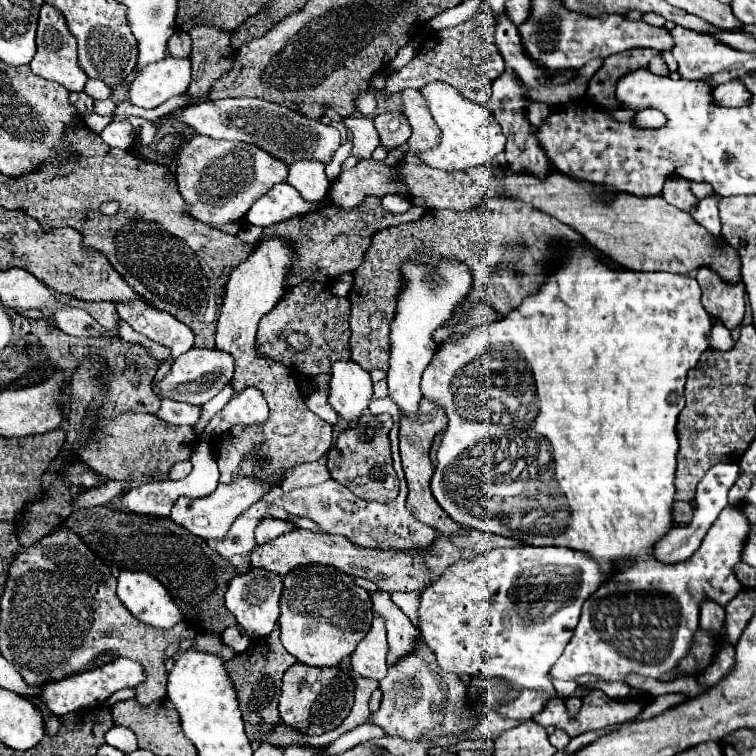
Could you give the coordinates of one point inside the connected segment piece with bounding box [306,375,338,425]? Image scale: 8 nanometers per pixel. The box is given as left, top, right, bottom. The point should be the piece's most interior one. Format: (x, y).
(317, 402)

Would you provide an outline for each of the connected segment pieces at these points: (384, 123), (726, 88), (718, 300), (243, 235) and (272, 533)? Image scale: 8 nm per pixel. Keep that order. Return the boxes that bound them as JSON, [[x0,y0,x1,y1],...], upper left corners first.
[[374,113,410,149],[712,81,752,107],[696,269,746,329],[238,224,263,244],[256,517,294,545]]

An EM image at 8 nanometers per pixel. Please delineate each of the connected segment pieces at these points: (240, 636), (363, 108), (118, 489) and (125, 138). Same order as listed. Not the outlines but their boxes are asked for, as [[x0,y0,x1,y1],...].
[[222,625,250,653],[358,87,376,115],[74,481,126,509],[100,121,133,150]]

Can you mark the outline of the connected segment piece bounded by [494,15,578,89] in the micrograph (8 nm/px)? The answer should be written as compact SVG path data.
M508 17L496 19L496 47L500 49L500 55L506 61L506 69L512 69L520 81L528 89L536 87L550 87L550 85L566 85L578 77L578 69L564 69L552 75L548 69L542 69L538 61L528 57L524 53L524 43L520 41L518 27Z

